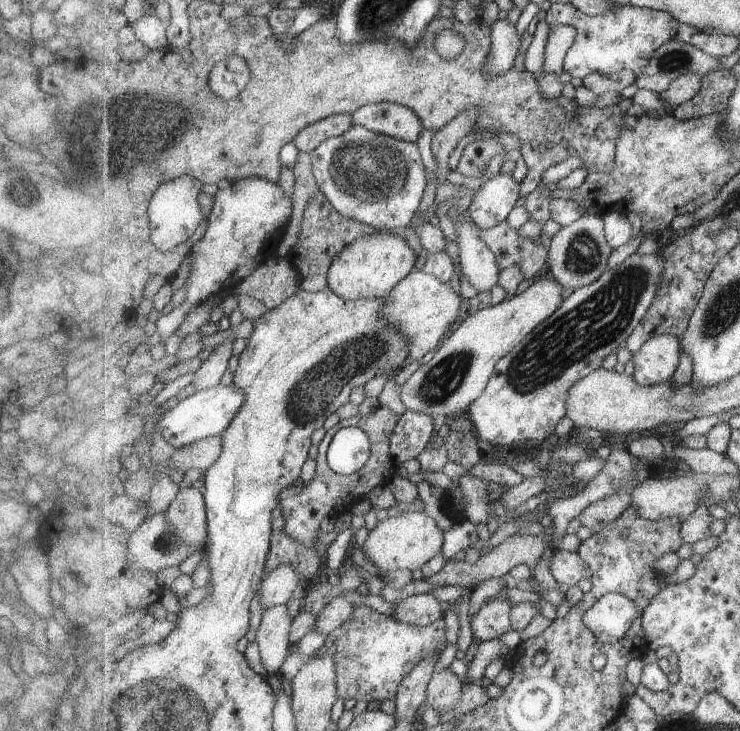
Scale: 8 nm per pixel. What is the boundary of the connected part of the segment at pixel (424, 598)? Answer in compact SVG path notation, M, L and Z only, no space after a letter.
M434 594L411 595L399 600L392 614L399 622L425 627L444 618L442 602Z

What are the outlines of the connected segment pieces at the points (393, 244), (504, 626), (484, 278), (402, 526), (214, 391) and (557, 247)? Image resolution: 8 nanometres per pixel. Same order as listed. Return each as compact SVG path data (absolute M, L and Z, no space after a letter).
M379 231L347 245L328 270L328 287L341 298L383 298L416 268L418 254L408 240L390 231Z
M491 598L482 605L483 608L470 619L472 638L478 645L498 639L502 634L513 629L513 604L509 600Z
M471 217L457 220L456 226L461 273L479 293L489 292L498 285L502 271L495 253L479 236L479 228Z
M409 511L380 521L377 528L370 531L361 550L381 573L399 569L415 572L422 570L424 564L441 554L444 544L444 530L435 518L426 512Z
M233 384L203 389L186 399L181 399L176 406L166 411L159 417L157 428L167 443L175 449L180 449L199 440L221 435L231 426L231 422L235 420L243 404L245 404L245 394L237 390Z
M587 215L562 229L551 239L548 275L565 288L580 289L593 284L608 268L607 260L613 252L606 237L602 215Z

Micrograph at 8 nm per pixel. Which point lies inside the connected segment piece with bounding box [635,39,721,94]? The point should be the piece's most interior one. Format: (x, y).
(675, 58)

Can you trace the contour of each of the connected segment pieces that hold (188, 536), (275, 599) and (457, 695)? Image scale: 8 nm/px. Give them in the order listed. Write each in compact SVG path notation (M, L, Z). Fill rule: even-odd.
M183 487L167 510L169 526L185 544L195 546L199 552L205 551L209 540L208 518L202 489Z
M280 564L262 580L259 602L263 609L272 609L291 600L295 588L304 585L299 572L293 566Z
M448 668L435 672L432 681L429 682L426 705L445 714L453 710L463 696L463 682L461 678Z

